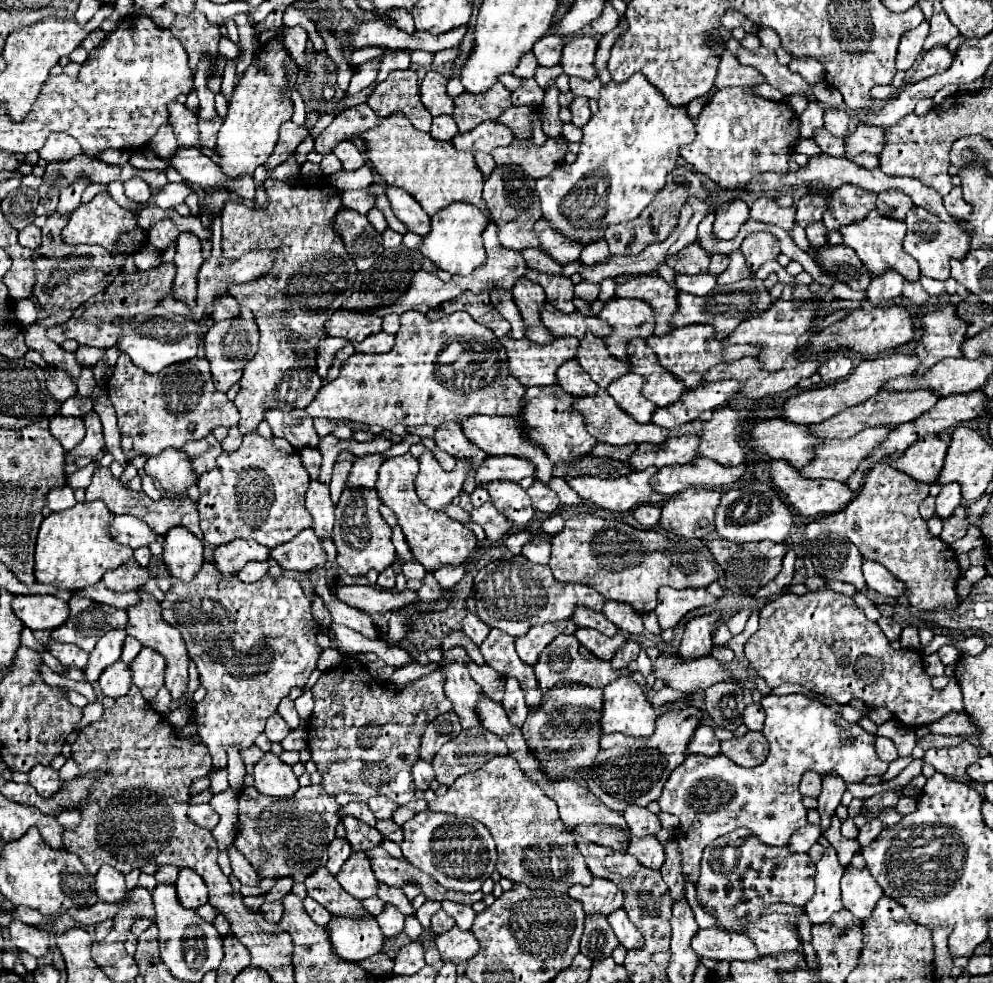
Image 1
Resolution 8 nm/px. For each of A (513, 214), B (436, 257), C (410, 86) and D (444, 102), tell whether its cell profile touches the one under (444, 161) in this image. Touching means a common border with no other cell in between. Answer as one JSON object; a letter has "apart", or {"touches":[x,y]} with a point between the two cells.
{"A":{"touches":[482,194]},"B":{"touches":[463,202]},"C":{"touches":[408,119]},"D":"apart"}

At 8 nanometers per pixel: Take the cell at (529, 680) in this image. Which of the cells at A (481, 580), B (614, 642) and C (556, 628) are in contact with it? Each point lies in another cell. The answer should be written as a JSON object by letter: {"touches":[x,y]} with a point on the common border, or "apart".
{"A":{"touches":[504,631]},"B":"apart","C":{"touches":[519,655]}}

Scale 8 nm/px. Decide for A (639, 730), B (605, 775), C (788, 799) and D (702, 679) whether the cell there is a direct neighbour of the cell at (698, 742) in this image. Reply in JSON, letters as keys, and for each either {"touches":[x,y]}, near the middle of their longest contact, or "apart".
{"A":"apart","B":{"touches":[690,738]},"C":{"touches":[704,754]},"D":"apart"}

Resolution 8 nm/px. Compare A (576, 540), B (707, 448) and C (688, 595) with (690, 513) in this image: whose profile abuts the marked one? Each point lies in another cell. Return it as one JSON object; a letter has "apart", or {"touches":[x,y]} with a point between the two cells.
{"A":{"touches":[672,533]},"B":"apart","C":"apart"}

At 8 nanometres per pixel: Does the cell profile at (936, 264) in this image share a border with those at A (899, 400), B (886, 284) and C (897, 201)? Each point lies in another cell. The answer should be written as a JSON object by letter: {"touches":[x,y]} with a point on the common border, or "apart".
{"A":"apart","B":"apart","C":{"touches":[908,212]}}

